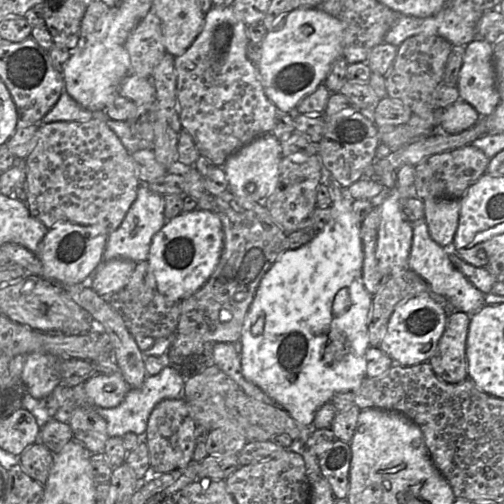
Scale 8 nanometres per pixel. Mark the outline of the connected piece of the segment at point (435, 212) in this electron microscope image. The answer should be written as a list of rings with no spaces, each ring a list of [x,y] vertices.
[[[427,198],[424,202],[424,220],[431,238],[443,248],[450,248],[458,227],[460,199]]]

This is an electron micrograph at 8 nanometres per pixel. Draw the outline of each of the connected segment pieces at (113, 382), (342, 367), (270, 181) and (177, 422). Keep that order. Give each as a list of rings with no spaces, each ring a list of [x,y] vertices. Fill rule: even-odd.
[[[120,371],[112,375],[96,374],[84,383],[86,396],[101,408],[119,406],[130,389]]]
[[[331,175],[327,178],[327,187],[331,197],[331,219],[326,226],[317,231],[315,236],[307,244],[297,249],[285,250],[276,262],[265,273],[256,290],[254,299],[249,307],[244,320],[241,334],[242,355],[241,355],[241,370],[246,380],[258,386],[272,401],[284,409],[300,427],[300,440],[302,447],[302,457],[305,462],[306,471],[312,483],[312,478],[318,478],[320,467],[318,457],[307,449],[307,440],[312,431],[316,428],[313,426],[313,419],[316,411],[325,403],[330,402],[331,398],[340,392],[355,392],[363,379],[366,377],[366,351],[370,347],[368,335],[368,316],[371,308],[373,295],[370,294],[364,284],[362,278],[363,268],[363,244],[361,240],[361,222],[352,210],[352,202],[348,189],[342,187]]]
[[[271,133],[264,134],[234,152],[223,165],[229,190],[249,201],[264,201],[273,191],[282,159],[280,141]]]
[[[165,399],[156,405],[150,414],[145,432],[150,469],[154,474],[168,473],[183,468],[193,460],[196,446],[195,429],[196,424],[184,399]]]

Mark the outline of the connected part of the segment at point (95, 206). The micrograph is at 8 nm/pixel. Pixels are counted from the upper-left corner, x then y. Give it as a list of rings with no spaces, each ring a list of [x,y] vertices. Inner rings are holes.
[[[99,119],[40,123],[36,145],[23,163],[27,186],[25,203],[30,214],[48,229],[61,222],[71,222],[84,226],[101,225],[110,234],[122,223],[141,183],[131,155],[106,122]]]

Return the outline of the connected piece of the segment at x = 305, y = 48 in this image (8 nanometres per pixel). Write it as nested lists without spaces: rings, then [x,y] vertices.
[[[318,7],[290,11],[278,29],[268,31],[260,43],[257,71],[268,99],[281,113],[296,109],[299,102],[324,81],[334,61],[343,56],[343,25],[338,17]]]

